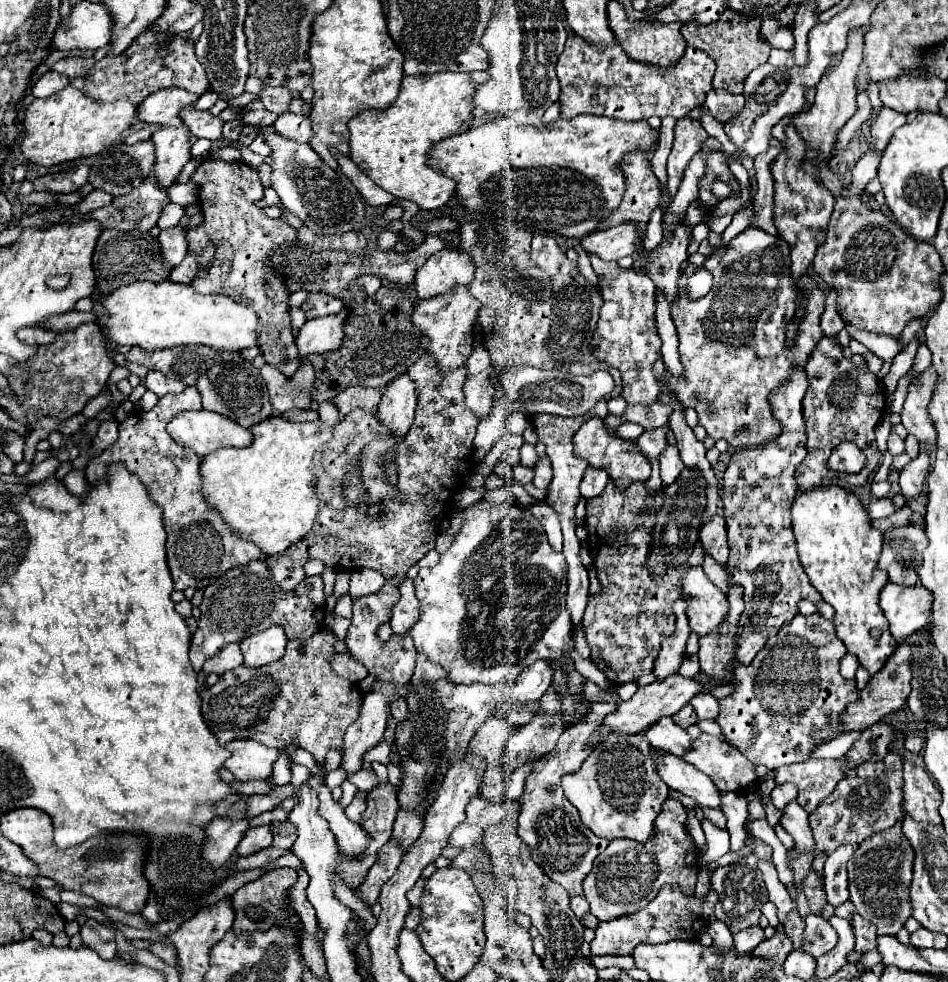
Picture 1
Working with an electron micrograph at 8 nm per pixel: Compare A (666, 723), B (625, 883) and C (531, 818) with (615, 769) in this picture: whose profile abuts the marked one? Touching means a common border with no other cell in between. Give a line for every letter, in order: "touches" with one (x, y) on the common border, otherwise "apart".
A: touches (647, 740)
B: touches (651, 834)
C: touches (574, 805)

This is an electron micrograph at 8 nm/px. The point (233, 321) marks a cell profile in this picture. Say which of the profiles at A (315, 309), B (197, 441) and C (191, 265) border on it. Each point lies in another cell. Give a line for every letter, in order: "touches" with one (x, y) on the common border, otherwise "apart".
A: apart
B: apart
C: touches (177, 283)

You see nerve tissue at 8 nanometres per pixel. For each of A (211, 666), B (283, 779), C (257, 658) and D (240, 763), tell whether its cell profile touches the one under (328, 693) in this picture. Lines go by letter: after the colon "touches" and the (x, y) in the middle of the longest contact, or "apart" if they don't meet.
A: touches (231, 669)
B: touches (289, 746)
C: touches (270, 661)
D: touches (255, 741)

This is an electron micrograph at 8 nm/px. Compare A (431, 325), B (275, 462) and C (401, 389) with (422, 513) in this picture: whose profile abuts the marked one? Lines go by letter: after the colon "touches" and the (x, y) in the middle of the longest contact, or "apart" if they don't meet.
A: touches (440, 365)
B: touches (313, 524)
C: touches (414, 412)

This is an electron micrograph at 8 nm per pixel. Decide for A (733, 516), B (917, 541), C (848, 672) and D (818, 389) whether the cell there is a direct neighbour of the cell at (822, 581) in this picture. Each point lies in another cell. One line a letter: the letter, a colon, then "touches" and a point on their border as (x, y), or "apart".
A: touches (797, 550)
B: touches (879, 558)
C: touches (855, 655)
D: touches (815, 488)

